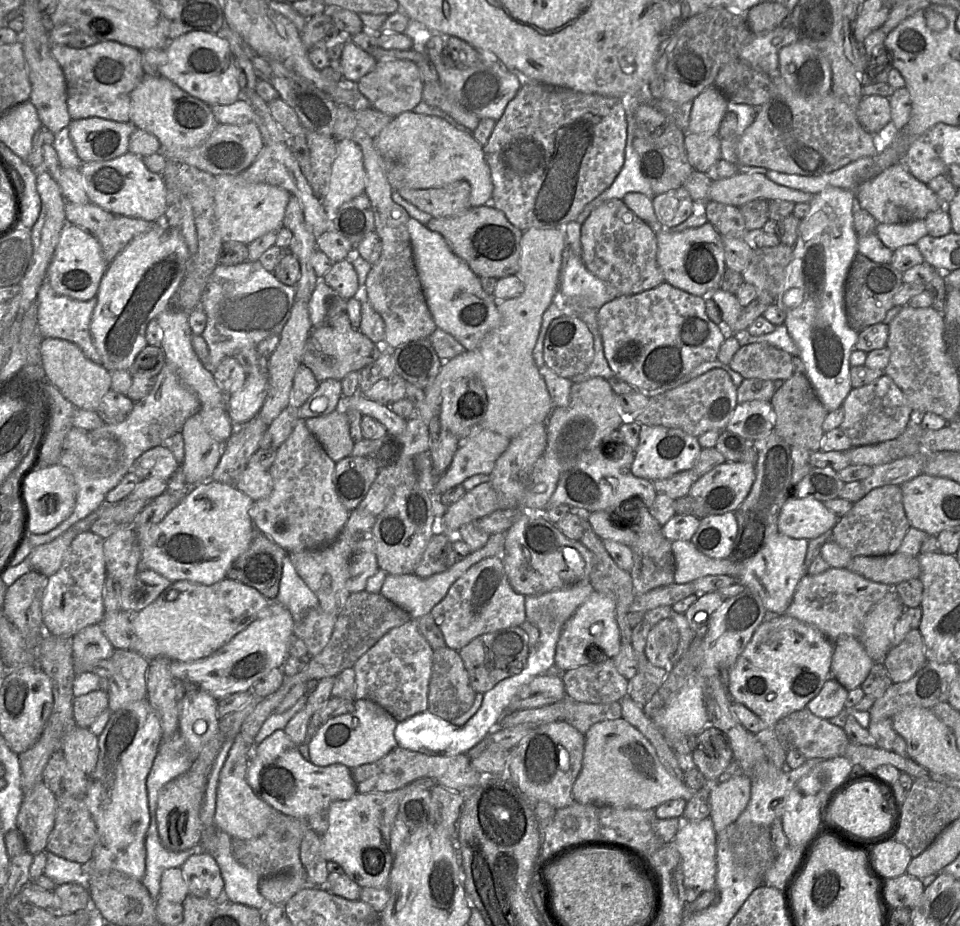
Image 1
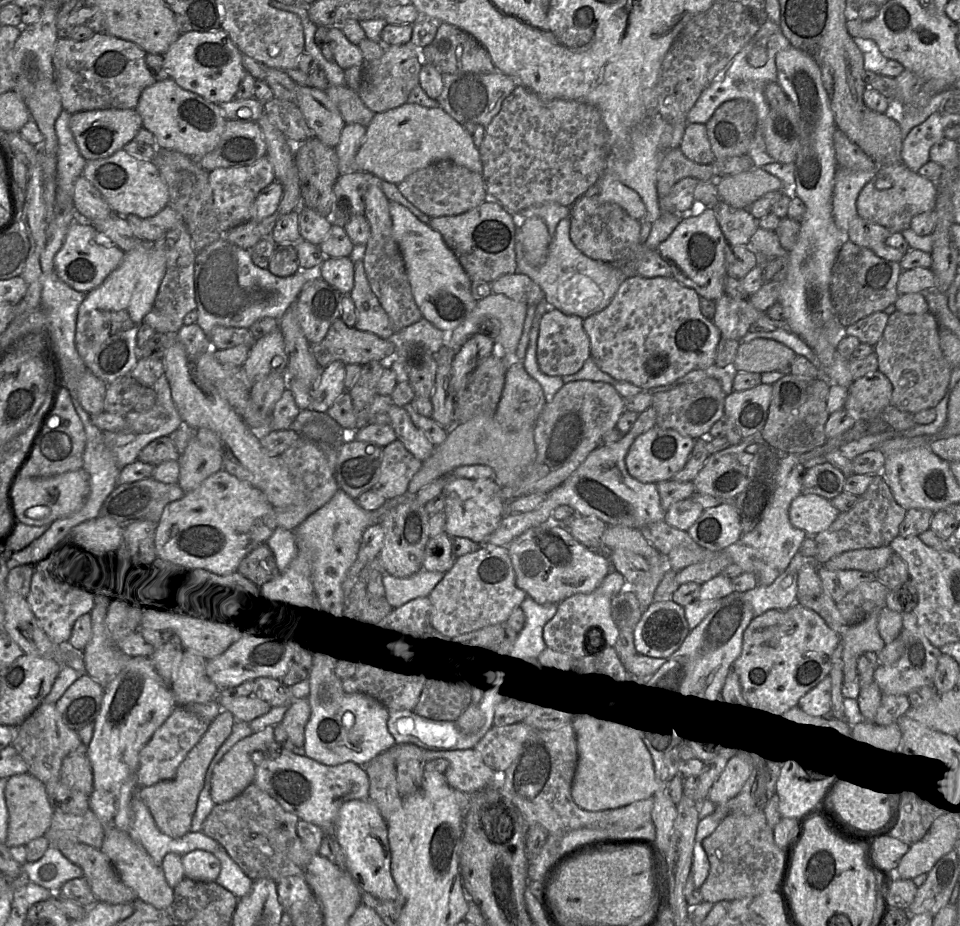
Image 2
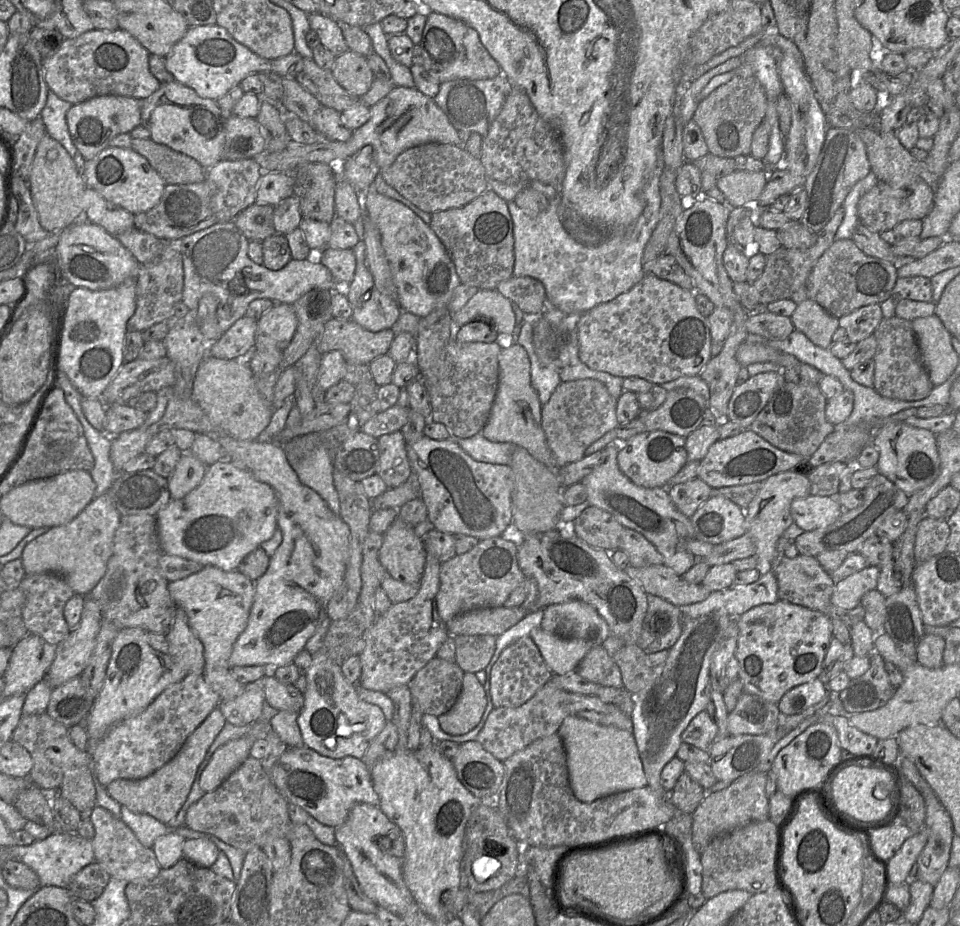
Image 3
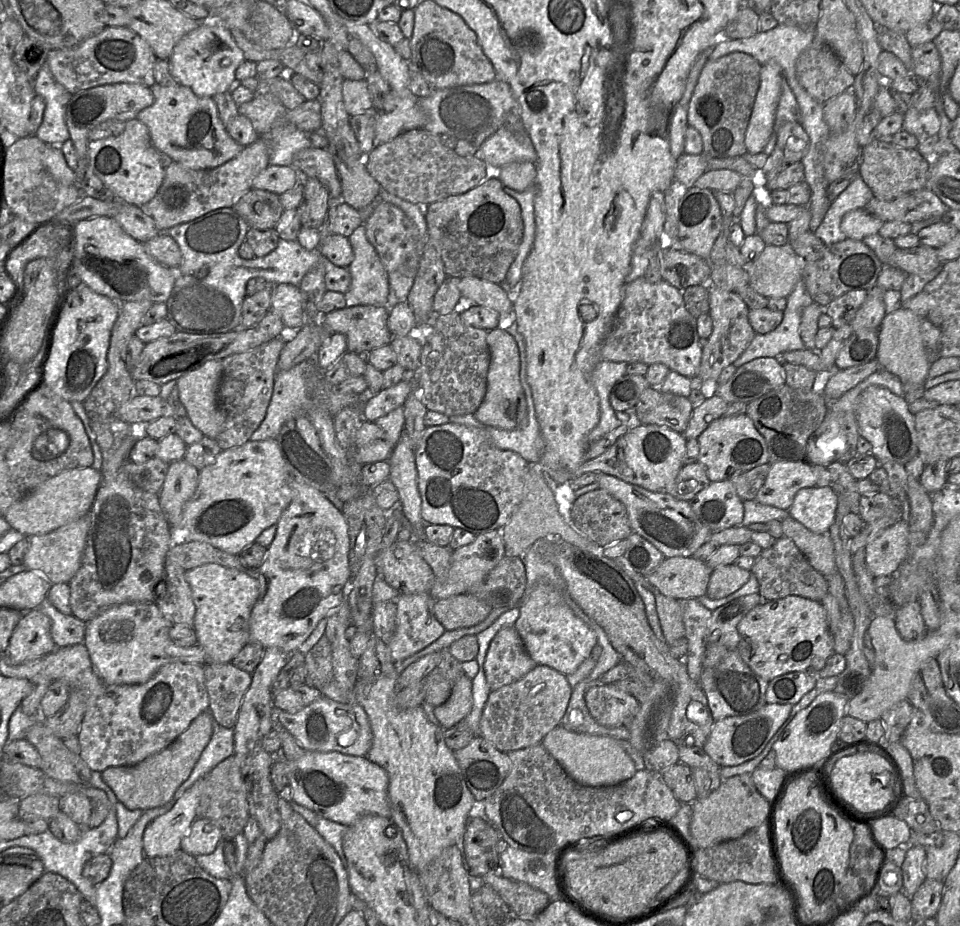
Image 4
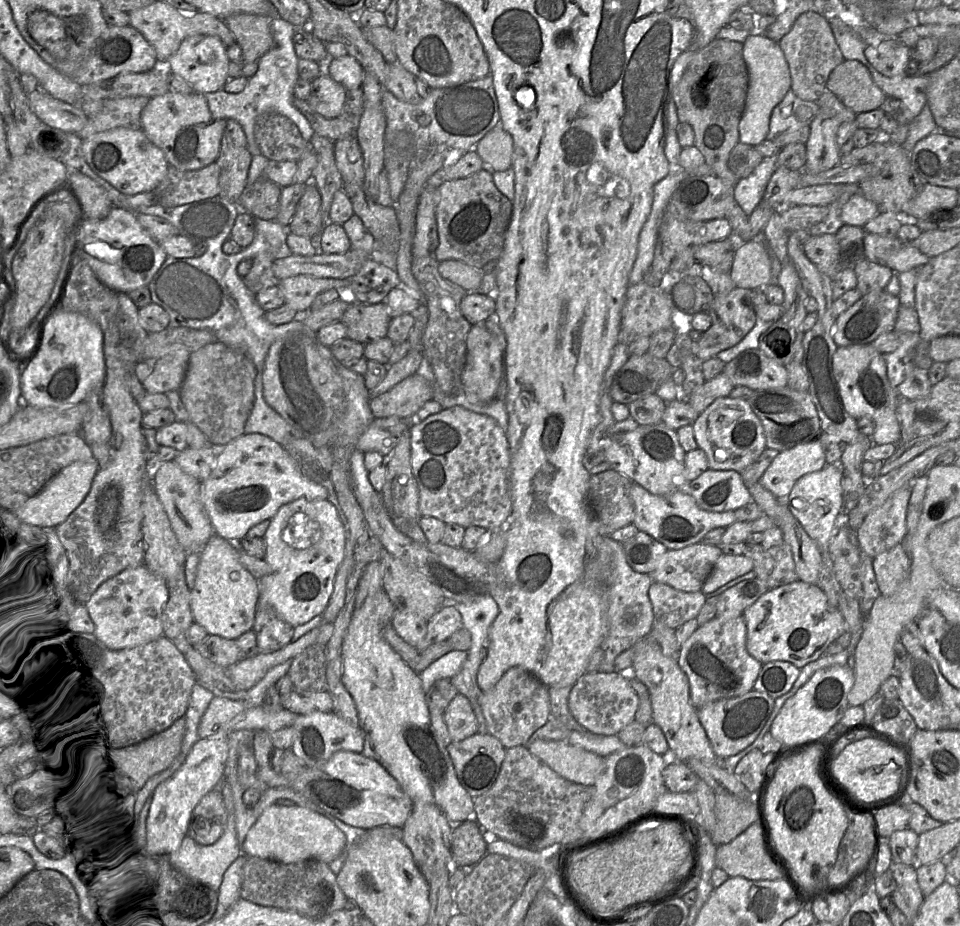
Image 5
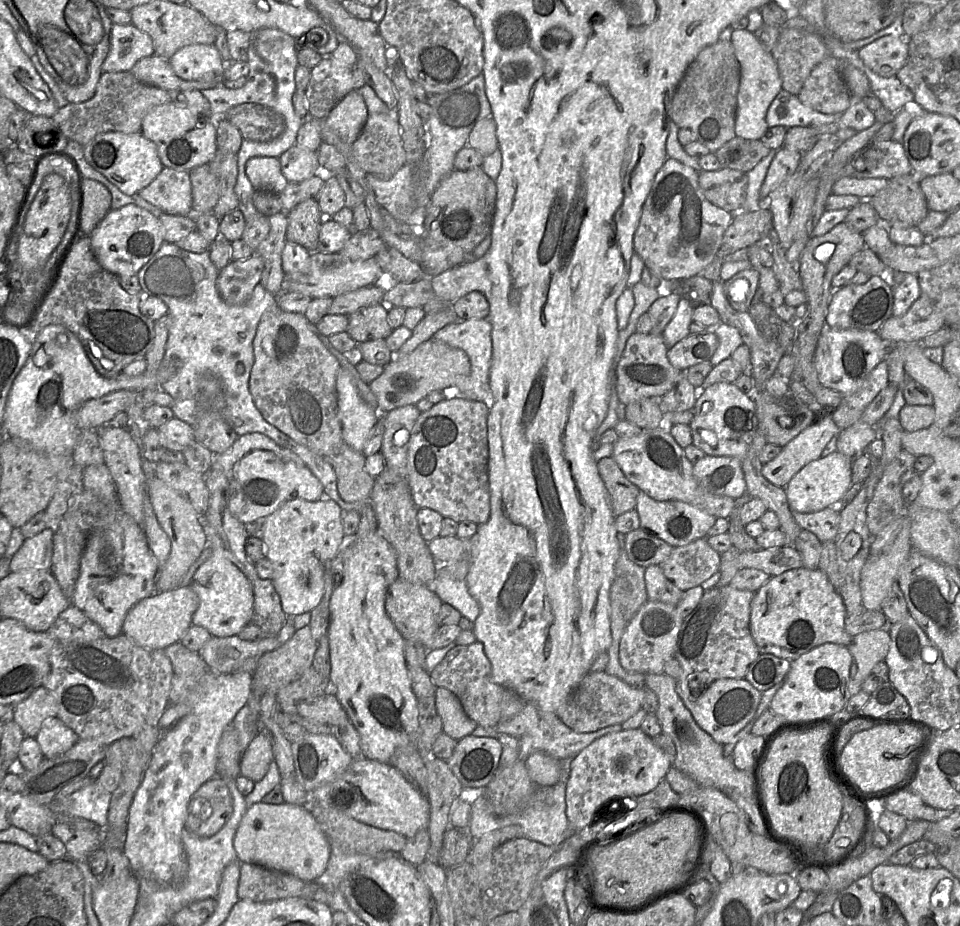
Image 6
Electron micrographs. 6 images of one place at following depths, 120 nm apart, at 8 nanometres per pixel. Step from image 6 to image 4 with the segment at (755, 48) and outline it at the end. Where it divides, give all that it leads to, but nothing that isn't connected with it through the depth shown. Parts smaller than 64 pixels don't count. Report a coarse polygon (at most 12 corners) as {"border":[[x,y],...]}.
{"border":[[761,65],[760,86],[745,133],[751,154],[773,133],[783,80]]}

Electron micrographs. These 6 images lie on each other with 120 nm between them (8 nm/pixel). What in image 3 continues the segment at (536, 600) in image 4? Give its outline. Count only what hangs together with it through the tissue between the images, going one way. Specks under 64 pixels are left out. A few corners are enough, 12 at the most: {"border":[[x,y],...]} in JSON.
{"border":[[541,627],[530,638],[554,675],[575,671],[594,647]]}

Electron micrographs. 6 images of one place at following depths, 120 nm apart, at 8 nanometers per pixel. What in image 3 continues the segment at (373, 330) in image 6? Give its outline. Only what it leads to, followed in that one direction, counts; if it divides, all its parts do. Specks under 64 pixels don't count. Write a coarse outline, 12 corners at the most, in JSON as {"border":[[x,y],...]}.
{"border":[[331,318],[318,349],[367,364],[389,352],[391,329]]}

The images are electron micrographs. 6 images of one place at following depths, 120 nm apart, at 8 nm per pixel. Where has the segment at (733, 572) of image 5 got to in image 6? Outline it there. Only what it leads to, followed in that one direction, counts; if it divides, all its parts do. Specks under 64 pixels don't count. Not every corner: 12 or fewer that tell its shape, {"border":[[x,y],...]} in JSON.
{"border":[[793,546],[741,552],[737,569],[755,568],[770,577],[800,568]]}

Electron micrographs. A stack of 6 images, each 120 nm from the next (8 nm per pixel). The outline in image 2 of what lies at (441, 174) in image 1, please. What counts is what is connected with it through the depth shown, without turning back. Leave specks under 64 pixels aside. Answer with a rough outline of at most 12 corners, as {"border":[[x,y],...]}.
{"border":[[441,107],[375,113],[359,171],[398,185],[451,160],[483,172],[471,134]]}

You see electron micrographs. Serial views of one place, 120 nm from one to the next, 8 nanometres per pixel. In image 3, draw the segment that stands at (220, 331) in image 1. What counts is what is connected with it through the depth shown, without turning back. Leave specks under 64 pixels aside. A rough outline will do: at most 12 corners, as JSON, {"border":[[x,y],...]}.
{"border":[[234,221],[176,243],[182,300],[205,295],[228,330],[255,299],[294,305],[313,289],[345,296],[316,254],[280,270],[254,263]]}

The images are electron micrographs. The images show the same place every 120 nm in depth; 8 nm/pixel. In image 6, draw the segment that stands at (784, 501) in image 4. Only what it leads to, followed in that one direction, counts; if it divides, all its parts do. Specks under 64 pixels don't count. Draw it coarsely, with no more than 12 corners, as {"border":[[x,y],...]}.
{"border":[[828,411],[782,447],[761,473],[785,488],[840,429]]}

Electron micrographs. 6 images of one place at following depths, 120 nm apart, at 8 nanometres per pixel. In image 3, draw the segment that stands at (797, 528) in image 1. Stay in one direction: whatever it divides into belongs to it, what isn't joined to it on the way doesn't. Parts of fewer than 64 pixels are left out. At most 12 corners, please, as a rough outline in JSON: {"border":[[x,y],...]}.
{"border":[[809,494],[791,504],[804,532],[832,525],[836,497]]}

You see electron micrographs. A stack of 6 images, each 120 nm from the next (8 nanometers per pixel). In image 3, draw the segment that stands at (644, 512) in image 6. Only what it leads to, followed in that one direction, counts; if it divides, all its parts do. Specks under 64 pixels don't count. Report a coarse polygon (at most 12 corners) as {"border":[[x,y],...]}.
{"border":[[616,438],[581,482],[587,502],[648,539],[683,576],[690,518],[666,487],[633,483]]}

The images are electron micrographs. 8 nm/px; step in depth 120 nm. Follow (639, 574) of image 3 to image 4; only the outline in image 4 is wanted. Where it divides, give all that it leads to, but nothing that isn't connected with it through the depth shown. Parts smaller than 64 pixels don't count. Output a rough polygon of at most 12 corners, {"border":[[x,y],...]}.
{"border":[[693,556],[664,558],[646,575],[661,594],[706,594],[711,568]]}

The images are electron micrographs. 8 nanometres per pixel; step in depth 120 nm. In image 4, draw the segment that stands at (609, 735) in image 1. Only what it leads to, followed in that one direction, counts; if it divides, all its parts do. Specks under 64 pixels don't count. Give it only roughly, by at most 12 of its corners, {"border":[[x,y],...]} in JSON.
{"border":[[558,726],[541,744],[583,786],[637,766],[619,740]]}

